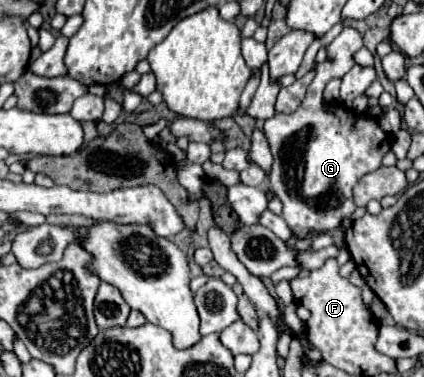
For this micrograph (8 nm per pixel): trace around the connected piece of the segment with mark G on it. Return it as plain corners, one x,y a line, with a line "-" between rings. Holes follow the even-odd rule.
345,27
339,37
327,45
327,59
317,65
317,75
307,87
307,95
299,109
291,115
277,113
265,121
265,135
275,157
269,173
271,189
283,203
283,219
295,233
309,235
309,229
331,231
337,229
343,219
351,217
357,209
351,189
365,175
381,167
381,159
391,151
389,135
379,127
375,117
359,113
345,105
327,103
323,97
325,85
339,75
345,75
353,65
353,55
363,47
363,35
351,27
-
335,191
335,199
329,201
329,193

